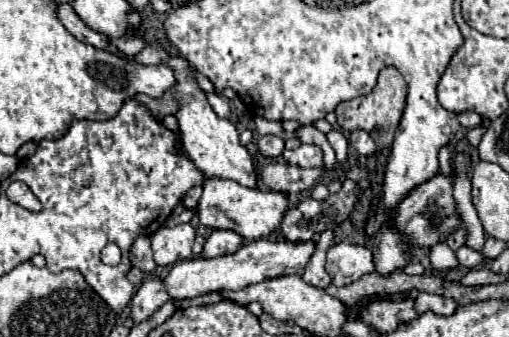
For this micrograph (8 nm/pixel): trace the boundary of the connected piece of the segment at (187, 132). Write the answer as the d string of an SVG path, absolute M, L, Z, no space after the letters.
M148 45L144 51L140 51L136 55L136 61L140 61L142 65L156 65L156 63L164 63L170 65L176 73L176 97L180 99L182 107L176 113L178 125L180 125L180 133L182 133L182 145L186 155L192 159L192 163L200 169L200 173L206 179L230 179L236 181L244 187L256 189L258 185L258 177L256 177L256 169L254 169L254 161L248 153L248 149L240 143L238 139L238 131L234 127L232 121L220 119L212 107L206 101L204 91L198 89L194 77L192 77L192 69L190 65L182 59L182 57L170 57L164 49L160 49L158 45Z

